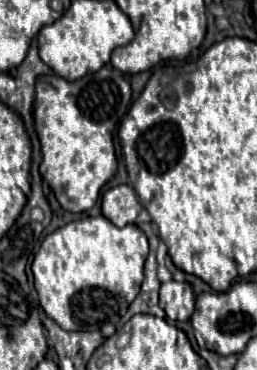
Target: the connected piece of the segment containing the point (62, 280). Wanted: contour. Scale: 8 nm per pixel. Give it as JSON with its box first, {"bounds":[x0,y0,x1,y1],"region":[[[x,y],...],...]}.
{"bounds":[33,215,147,331],"region":[[[103,215],[71,221],[47,235],[33,259],[39,303],[65,331],[97,331],[105,323],[117,325],[141,291],[147,253],[147,237],[137,225],[115,227]]]}

